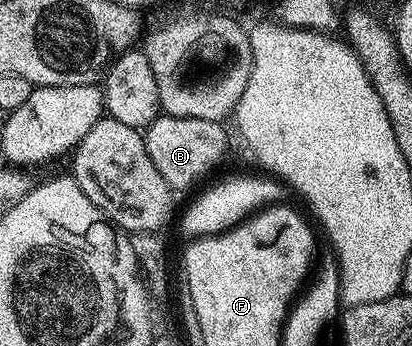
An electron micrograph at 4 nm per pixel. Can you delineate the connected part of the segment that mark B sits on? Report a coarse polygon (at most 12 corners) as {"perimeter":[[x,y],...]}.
{"perimeter":[[160,114],[145,128],[148,158],[172,190],[221,162],[216,120]]}

